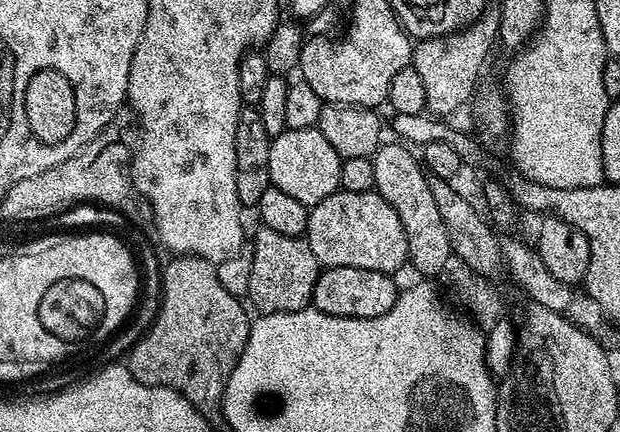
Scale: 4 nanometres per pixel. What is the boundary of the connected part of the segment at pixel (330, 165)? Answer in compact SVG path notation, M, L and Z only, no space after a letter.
M316 128L285 130L272 138L269 149L271 185L281 189L281 193L289 193L289 197L301 201L309 209L340 190L342 164L337 149L333 149Z

